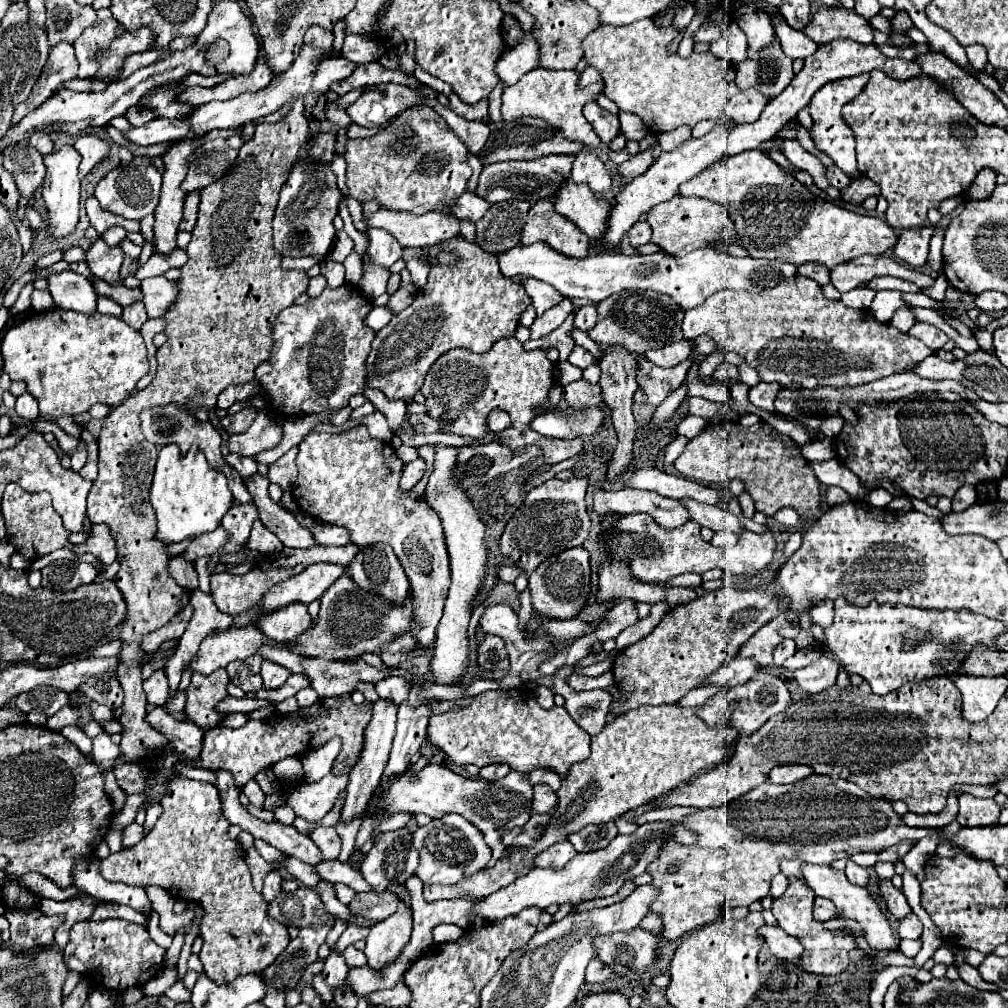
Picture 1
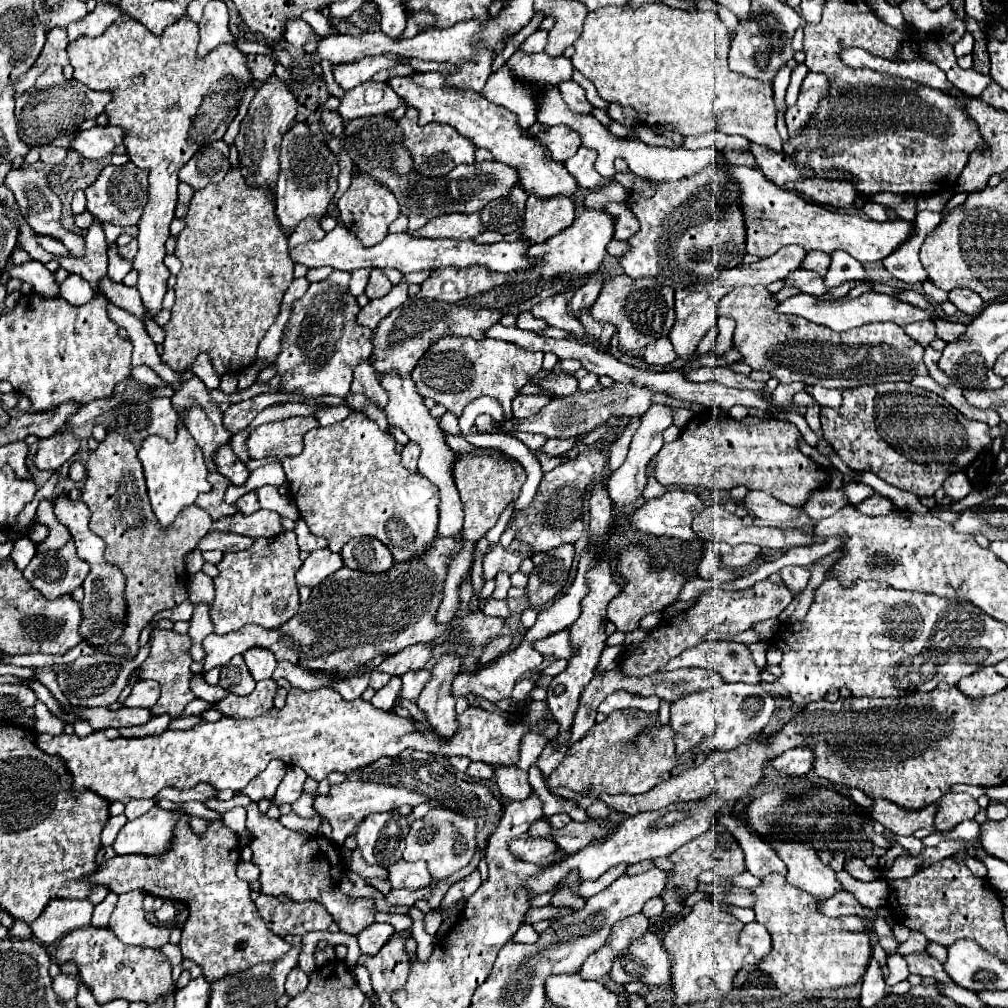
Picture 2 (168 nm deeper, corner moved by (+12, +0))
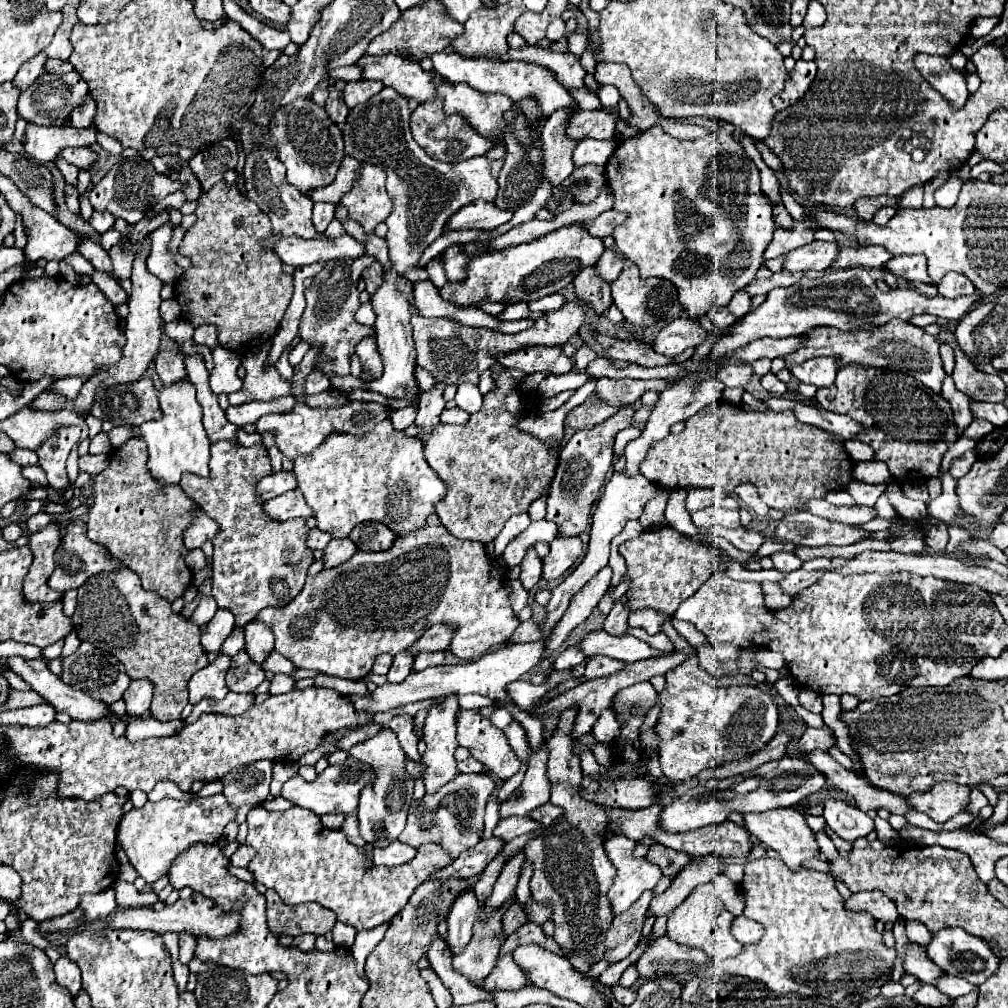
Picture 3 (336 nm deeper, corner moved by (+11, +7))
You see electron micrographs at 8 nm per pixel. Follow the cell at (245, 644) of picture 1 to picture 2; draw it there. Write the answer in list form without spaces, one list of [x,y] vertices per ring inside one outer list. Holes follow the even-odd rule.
[[[435,537],[431,549],[423,557],[415,557],[405,563],[395,563],[391,571],[371,575],[341,567],[319,583],[311,597],[301,603],[297,615],[279,629],[263,629],[259,625],[245,625],[239,631],[217,635],[211,633],[203,639],[203,673],[225,665],[233,655],[245,653],[251,647],[269,649],[277,661],[285,659],[305,669],[315,671],[339,671],[345,673],[355,665],[363,665],[381,653],[397,653],[407,645],[425,643],[431,639],[445,641],[451,627],[461,627],[461,633],[453,637],[455,643],[469,647],[483,647],[497,637],[503,629],[503,619],[487,617],[479,611],[469,613],[467,603],[471,599],[471,583],[461,585],[461,609],[449,625],[437,625],[433,621],[441,603],[443,581],[447,573],[447,559],[459,549],[455,539]]]

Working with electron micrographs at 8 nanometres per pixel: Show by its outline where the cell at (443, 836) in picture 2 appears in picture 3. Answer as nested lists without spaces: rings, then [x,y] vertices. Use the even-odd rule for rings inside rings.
[[[486,770],[478,774],[458,774],[452,782],[444,784],[438,792],[426,794],[422,800],[412,804],[408,812],[408,824],[398,836],[398,840],[414,848],[418,848],[424,842],[438,842],[444,850],[448,850],[456,858],[460,852],[480,842],[478,828],[484,826],[486,802],[494,790],[496,790],[496,782]]]

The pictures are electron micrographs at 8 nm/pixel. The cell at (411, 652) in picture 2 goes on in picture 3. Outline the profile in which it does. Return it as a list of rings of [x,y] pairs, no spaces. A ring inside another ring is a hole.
[[[444,624],[430,626],[430,628],[424,632],[424,636],[420,638],[420,642],[412,644],[408,650],[414,652],[414,654],[418,654],[420,650],[426,650],[426,652],[448,650],[454,632],[456,632],[456,626],[444,626]]]

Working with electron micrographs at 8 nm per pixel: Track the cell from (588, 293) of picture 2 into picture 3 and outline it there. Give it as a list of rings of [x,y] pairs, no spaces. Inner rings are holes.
[[[606,248],[604,254],[600,256],[600,260],[596,262],[598,274],[600,274],[606,282],[614,282],[614,280],[620,276],[620,272],[622,272],[624,266],[626,266],[624,256],[618,254],[618,252],[612,250],[612,248]]]

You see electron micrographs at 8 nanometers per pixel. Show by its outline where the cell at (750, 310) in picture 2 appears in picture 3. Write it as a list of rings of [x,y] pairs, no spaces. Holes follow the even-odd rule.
[[[892,320],[880,328],[874,330],[834,330],[834,328],[812,328],[806,332],[806,346],[800,348],[798,352],[786,356],[786,366],[790,364],[802,364],[810,360],[812,356],[840,356],[840,366],[846,364],[862,364],[862,366],[878,366],[878,368],[888,368],[888,370],[898,370],[904,372],[916,380],[920,380],[924,386],[934,390],[936,394],[942,392],[942,382],[944,382],[944,368],[940,360],[940,350],[938,342],[934,336],[928,336],[922,328],[916,328],[908,322],[902,320]]]

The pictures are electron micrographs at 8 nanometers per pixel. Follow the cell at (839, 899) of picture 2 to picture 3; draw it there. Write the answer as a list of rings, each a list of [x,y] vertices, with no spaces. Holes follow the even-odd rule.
[[[878,890],[876,892],[858,892],[858,894],[852,894],[848,900],[846,900],[846,908],[852,910],[852,912],[870,912],[876,920],[880,922],[896,922],[900,916],[898,916],[898,910],[896,910],[896,904],[886,898],[884,894],[880,894]]]

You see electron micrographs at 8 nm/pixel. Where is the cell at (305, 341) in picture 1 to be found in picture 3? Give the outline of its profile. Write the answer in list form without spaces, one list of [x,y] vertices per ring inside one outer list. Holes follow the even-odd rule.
[[[364,254],[364,258],[350,258],[350,260],[332,260],[328,262],[316,276],[312,286],[306,290],[306,310],[300,320],[300,336],[310,344],[322,344],[320,356],[332,356],[332,362],[322,362],[320,356],[316,360],[316,370],[326,372],[328,376],[346,376],[350,374],[350,354],[354,354],[356,344],[374,332],[372,326],[358,324],[354,320],[356,310],[360,308],[360,298],[356,290],[356,282],[360,280],[364,268],[368,268],[376,258]]]

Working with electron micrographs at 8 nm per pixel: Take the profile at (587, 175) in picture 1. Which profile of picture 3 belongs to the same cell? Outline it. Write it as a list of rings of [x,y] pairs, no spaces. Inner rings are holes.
[[[584,138],[578,142],[576,150],[574,150],[574,164],[576,166],[584,166],[584,164],[606,164],[610,160],[610,156],[614,154],[616,142],[608,142],[608,140],[592,140],[592,138]]]

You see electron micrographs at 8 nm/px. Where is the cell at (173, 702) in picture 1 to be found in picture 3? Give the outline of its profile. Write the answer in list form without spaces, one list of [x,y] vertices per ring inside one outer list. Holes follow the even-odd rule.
[[[120,564],[120,572],[96,574],[84,586],[78,588],[78,604],[72,616],[72,624],[82,642],[90,642],[92,646],[116,656],[124,664],[126,674],[132,680],[146,678],[154,682],[154,698],[150,706],[154,718],[162,722],[180,718],[182,708],[188,704],[188,678],[192,678],[196,670],[208,664],[208,656],[200,644],[200,628],[192,620],[172,612],[170,602],[166,598],[158,596],[156,592],[146,592],[140,586],[140,578],[124,564]]]

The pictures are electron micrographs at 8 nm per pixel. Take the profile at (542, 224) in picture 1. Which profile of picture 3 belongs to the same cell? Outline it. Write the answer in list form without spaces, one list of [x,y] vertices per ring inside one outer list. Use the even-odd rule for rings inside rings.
[[[560,110],[560,114],[552,114],[552,118],[544,122],[540,136],[544,150],[544,176],[552,182],[552,198],[546,206],[550,212],[554,212],[558,200],[562,198],[560,182],[566,180],[574,170],[572,152],[578,142],[572,142],[572,138],[568,138],[566,134],[568,118],[572,118],[572,114],[564,114],[564,110]]]

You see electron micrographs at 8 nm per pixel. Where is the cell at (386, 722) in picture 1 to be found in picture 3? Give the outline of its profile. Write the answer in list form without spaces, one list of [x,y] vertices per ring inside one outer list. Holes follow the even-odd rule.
[[[408,650],[396,654],[394,662],[392,662],[392,668],[386,676],[388,682],[402,682],[412,672],[412,662],[414,662],[414,654],[408,654]]]

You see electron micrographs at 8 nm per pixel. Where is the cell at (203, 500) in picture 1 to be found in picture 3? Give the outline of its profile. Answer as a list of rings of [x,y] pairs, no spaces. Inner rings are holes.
[[[184,378],[182,382],[174,382],[172,386],[160,388],[158,402],[160,402],[162,418],[144,422],[140,426],[142,438],[148,444],[148,454],[150,454],[148,468],[152,476],[160,482],[180,482],[182,472],[208,476],[210,442],[202,426],[202,414],[200,414],[200,404],[196,400],[196,388],[190,384],[188,378]]]

